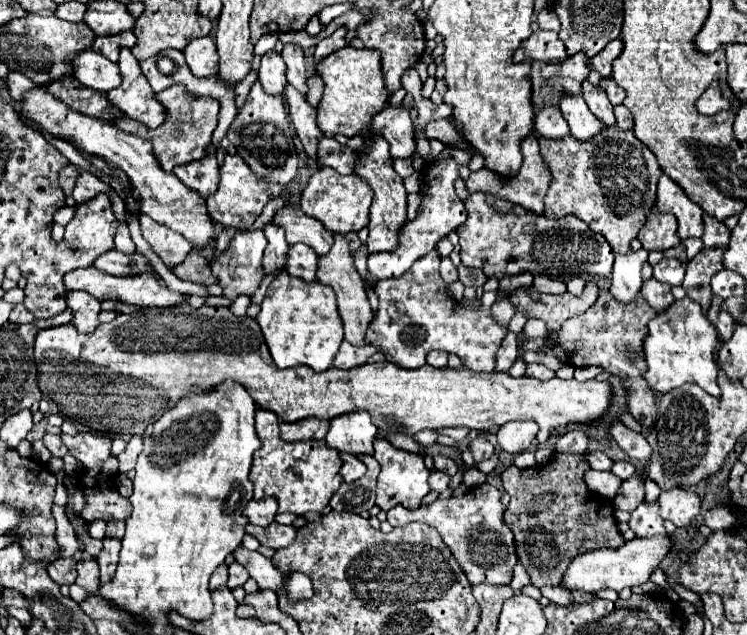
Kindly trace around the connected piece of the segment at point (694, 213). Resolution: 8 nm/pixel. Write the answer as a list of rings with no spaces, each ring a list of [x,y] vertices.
[[[666,175],[657,185],[658,211],[672,213],[678,219],[678,237],[702,237],[702,209],[686,197],[686,193]]]

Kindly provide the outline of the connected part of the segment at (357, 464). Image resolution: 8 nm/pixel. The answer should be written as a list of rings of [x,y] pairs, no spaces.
[[[342,455],[342,467],[340,467],[340,475],[344,477],[346,483],[352,483],[356,479],[360,479],[366,473],[366,467],[360,459],[356,459],[354,455]]]

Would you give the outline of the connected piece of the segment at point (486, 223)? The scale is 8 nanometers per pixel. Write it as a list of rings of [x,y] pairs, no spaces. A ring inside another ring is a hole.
[[[472,193],[464,201],[468,219],[460,225],[460,259],[466,267],[480,267],[488,277],[506,277],[516,273],[542,273],[550,277],[570,277],[576,273],[610,275],[614,253],[608,241],[590,231],[574,215],[548,219],[520,205],[492,197],[490,193]]]

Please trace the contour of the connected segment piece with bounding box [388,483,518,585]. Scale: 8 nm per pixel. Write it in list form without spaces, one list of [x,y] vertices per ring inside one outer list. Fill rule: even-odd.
[[[482,483],[478,487],[468,489],[460,497],[436,499],[434,503],[422,505],[416,511],[398,505],[388,511],[388,521],[392,527],[400,527],[412,521],[422,521],[436,527],[472,585],[476,583],[508,585],[512,581],[512,573],[518,557],[514,547],[514,535],[504,523],[502,515],[504,515],[504,507],[500,503],[500,491],[490,483]]]

